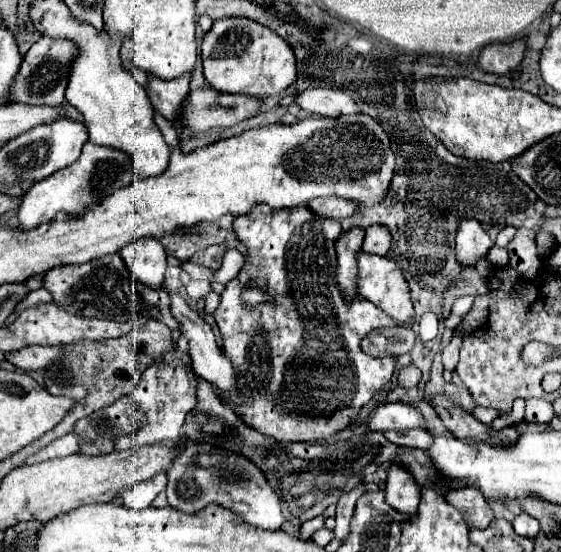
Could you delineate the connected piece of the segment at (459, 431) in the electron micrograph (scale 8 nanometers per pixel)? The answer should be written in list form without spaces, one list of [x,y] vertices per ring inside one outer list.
[[[445,393],[433,395],[433,407],[435,407],[437,415],[441,417],[443,425],[447,427],[447,431],[453,433],[455,437],[473,439],[473,441],[475,439],[491,441],[495,445],[499,445],[499,441],[515,441],[515,437],[519,437],[519,433],[511,425],[503,427],[501,431],[493,431],[491,427],[485,427],[485,423],[475,419],[469,411],[465,411],[461,405],[457,405]]]

